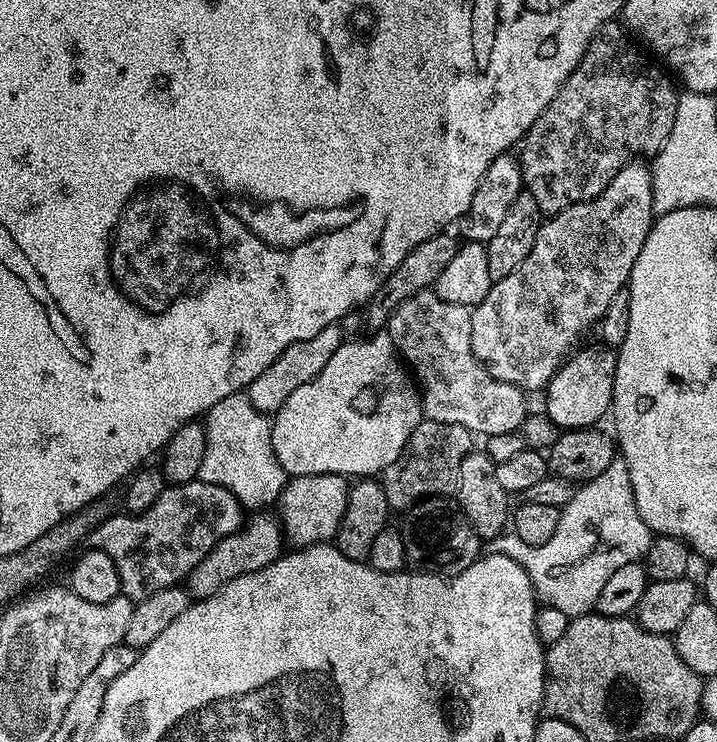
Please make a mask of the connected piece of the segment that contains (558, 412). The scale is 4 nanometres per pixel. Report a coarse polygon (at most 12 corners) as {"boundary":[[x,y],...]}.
{"boundary":[[617,349],[573,351],[543,393],[560,430],[599,425]]}

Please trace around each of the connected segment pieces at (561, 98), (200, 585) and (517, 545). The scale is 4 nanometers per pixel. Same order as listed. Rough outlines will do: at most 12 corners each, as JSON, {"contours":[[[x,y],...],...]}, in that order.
{"contours":[[[619,23],[519,145],[541,213],[602,194],[674,130],[677,85]],[[264,510],[222,538],[186,587],[205,600],[279,560],[283,527]],[[617,458],[575,489],[550,542],[487,541],[571,618],[653,535]]]}

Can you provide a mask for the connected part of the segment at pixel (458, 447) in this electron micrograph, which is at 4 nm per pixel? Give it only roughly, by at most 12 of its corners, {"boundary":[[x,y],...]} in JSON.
{"boundary":[[421,419],[382,473],[389,509],[455,493],[466,426]]}

